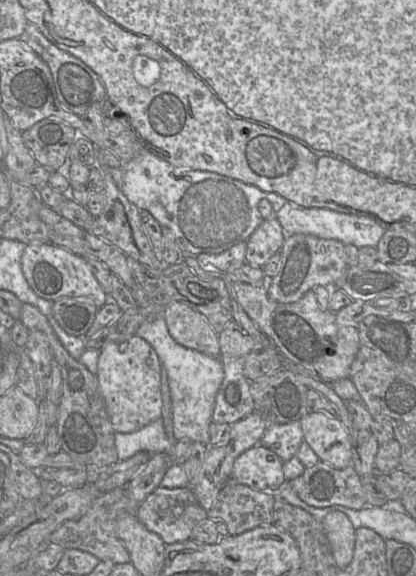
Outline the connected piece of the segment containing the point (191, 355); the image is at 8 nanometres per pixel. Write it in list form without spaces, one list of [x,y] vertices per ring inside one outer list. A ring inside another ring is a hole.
[[[163,316],[142,323],[136,335],[145,339],[154,348],[161,366],[167,371],[175,440],[190,440],[193,443],[202,442],[210,445],[209,426],[212,423],[216,394],[224,377],[220,358],[210,357],[178,344],[170,335]]]

